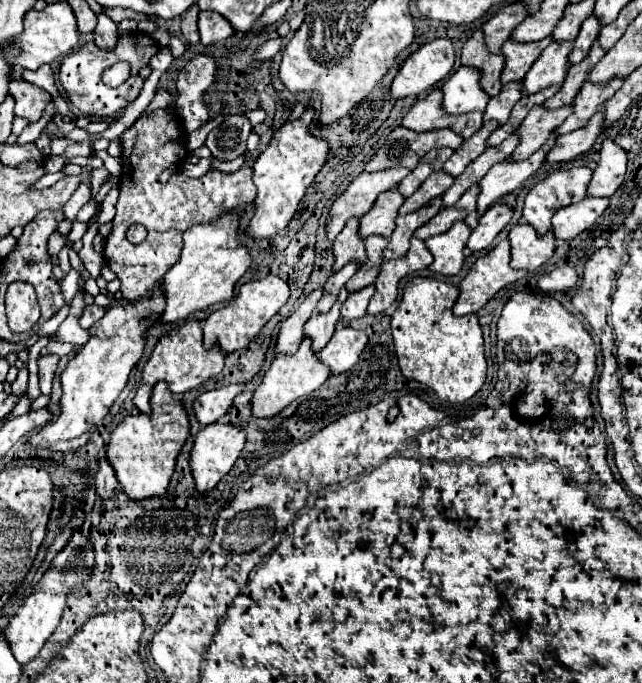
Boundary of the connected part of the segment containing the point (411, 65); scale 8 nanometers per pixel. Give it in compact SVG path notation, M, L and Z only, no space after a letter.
M441 37L421 45L401 63L391 83L393 99L403 99L427 91L451 71L453 61L455 51L451 39Z

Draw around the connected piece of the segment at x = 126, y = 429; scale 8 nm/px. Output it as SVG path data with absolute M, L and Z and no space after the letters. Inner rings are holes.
M159 381L151 393L151 413L125 417L107 441L107 461L115 469L115 477L129 499L141 501L155 495L165 495L173 475L175 459L189 435L189 421L181 401L173 399L167 383Z

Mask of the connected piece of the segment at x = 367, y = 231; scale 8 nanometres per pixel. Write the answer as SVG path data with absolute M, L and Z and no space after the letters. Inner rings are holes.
M391 189L385 191L377 197L373 209L369 209L361 219L359 219L359 237L369 237L369 235L381 235L389 237L391 231L395 229L395 217L397 209L403 205L403 197Z

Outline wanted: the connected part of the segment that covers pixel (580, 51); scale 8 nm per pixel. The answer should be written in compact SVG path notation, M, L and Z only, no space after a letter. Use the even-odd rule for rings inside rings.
M593 15L583 21L581 31L579 31L577 39L575 39L575 47L573 47L571 57L569 57L569 63L571 63L571 65L573 65L573 63L579 63L579 61L589 53L589 47L591 47L593 41L597 39L599 29L601 29L601 25L599 25L599 21L597 21Z

